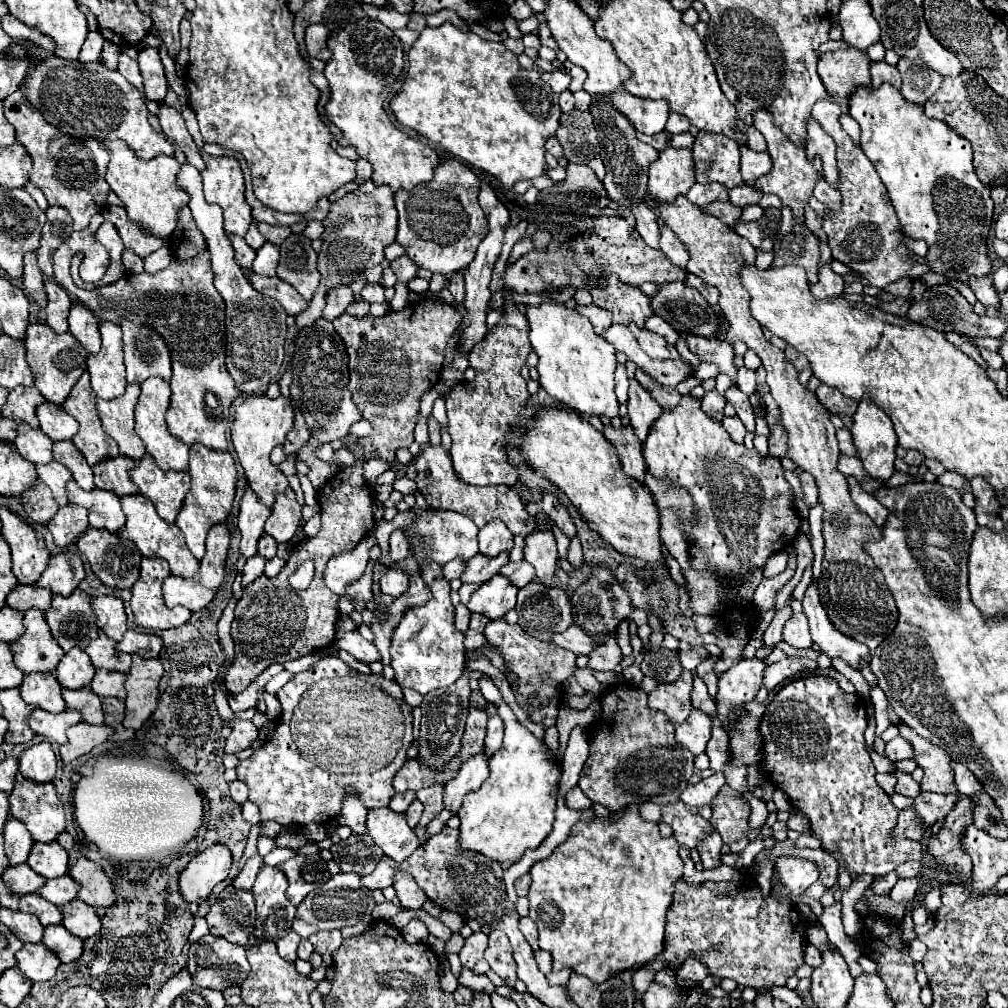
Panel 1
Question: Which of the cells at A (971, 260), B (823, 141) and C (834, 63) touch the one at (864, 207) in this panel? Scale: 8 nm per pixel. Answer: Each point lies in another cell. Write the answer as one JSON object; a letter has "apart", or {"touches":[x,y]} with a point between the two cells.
{"A":{"touches":[886,190]},"B":{"touches":[835,148]},"C":{"touches":[838,104]}}

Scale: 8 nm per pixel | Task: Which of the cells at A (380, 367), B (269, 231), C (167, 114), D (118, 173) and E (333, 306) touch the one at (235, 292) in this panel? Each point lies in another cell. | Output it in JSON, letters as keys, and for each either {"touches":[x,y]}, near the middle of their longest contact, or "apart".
{"A":"apart","B":"apart","C":{"touches":[193,166]},"D":{"touches":[181,186]},"E":"apart"}

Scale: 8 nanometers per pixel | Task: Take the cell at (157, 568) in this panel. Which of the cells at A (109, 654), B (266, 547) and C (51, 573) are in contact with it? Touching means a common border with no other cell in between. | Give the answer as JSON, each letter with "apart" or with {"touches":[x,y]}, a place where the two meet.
{"A":"apart","B":"apart","C":"apart"}

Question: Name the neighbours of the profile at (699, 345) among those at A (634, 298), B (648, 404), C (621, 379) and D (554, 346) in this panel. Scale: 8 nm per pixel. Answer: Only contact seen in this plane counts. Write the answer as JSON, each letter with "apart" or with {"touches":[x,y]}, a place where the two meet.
{"A":"apart","B":"apart","C":"apart","D":"apart"}

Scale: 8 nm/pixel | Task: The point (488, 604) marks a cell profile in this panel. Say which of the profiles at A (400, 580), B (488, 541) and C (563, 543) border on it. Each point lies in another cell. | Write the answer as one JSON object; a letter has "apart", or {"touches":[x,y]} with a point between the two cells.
{"A":"apart","B":"apart","C":"apart"}

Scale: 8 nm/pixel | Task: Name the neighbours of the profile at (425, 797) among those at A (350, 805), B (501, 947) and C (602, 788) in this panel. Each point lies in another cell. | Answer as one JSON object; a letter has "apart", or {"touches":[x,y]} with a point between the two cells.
{"A":"apart","B":"apart","C":"apart"}

